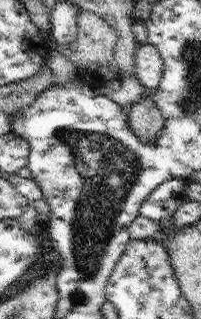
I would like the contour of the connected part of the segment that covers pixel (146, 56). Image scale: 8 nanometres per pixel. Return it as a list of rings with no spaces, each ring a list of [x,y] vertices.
[[[150,42],[138,44],[135,52],[134,73],[141,86],[156,90],[163,77],[163,58],[159,50]]]

